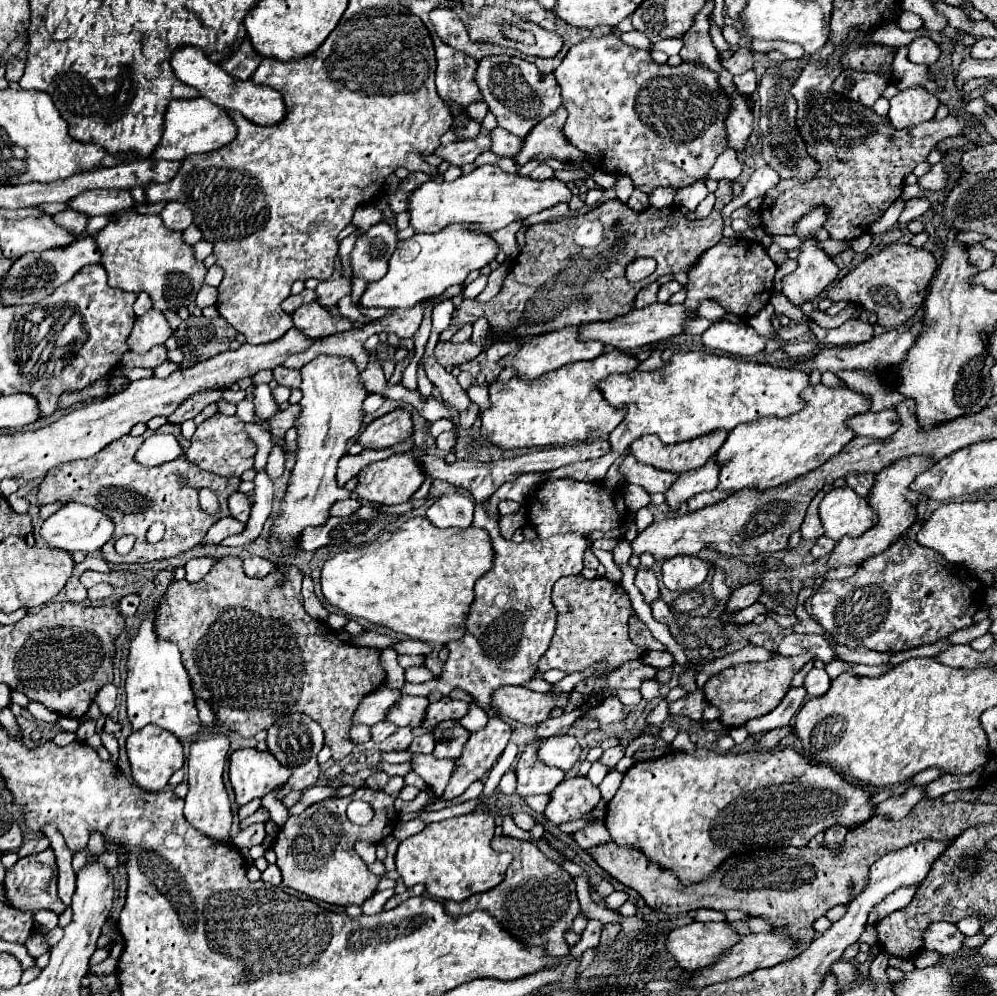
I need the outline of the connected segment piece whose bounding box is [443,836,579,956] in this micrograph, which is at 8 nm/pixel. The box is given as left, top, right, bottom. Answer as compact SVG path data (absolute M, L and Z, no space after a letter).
M495 836L491 846L497 852L513 854L513 862L507 868L505 880L493 890L469 896L463 902L443 902L445 912L459 918L471 914L473 910L485 910L497 918L497 922L521 944L543 948L547 956L567 956L569 944L565 942L565 932L571 930L573 920L579 914L573 876L563 866L547 858L533 842L511 836Z

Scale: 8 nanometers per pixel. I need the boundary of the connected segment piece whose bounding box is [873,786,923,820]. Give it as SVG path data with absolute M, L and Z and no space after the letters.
M911 786L911 788L905 790L903 796L895 796L895 798L889 798L889 800L877 804L873 816L885 816L887 820L901 820L901 818L905 818L911 812L911 808L921 798L923 798L921 786Z

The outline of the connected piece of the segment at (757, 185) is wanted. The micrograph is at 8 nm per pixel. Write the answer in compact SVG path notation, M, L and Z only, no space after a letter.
M761 166L761 168L757 168L757 170L751 174L749 182L745 184L743 194L741 194L739 198L731 200L731 202L725 206L725 208L721 210L721 216L723 216L723 218L729 218L731 216L731 212L733 212L735 208L745 206L751 198L765 196L771 188L775 188L775 186L777 186L777 182L779 182L779 176L777 176L777 172L775 172L773 168L769 168L769 166Z

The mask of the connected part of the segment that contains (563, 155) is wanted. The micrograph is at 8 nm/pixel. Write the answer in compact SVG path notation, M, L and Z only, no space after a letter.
M557 108L551 116L541 120L531 128L531 132L523 138L521 150L515 154L515 164L523 166L529 160L545 160L545 158L557 158L561 162L569 160L583 160L581 152L573 148L559 132L565 124L565 108Z

